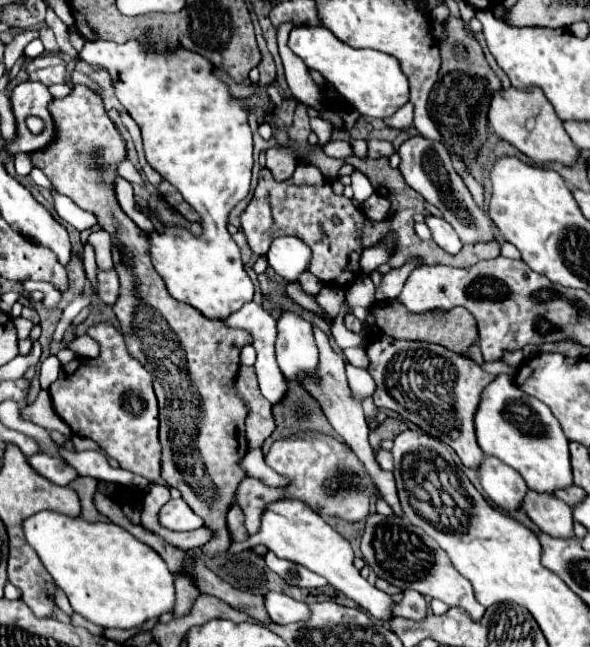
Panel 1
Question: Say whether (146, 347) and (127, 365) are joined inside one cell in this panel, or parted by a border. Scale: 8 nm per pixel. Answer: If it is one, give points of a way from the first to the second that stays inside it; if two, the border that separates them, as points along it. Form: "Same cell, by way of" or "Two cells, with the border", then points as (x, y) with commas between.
Two cells, with the border (119, 329), (123, 333), (129, 352), (135, 358), (138, 358), (141, 361), (141, 364), (151, 373), (152, 385), (158, 400), (159, 439)

